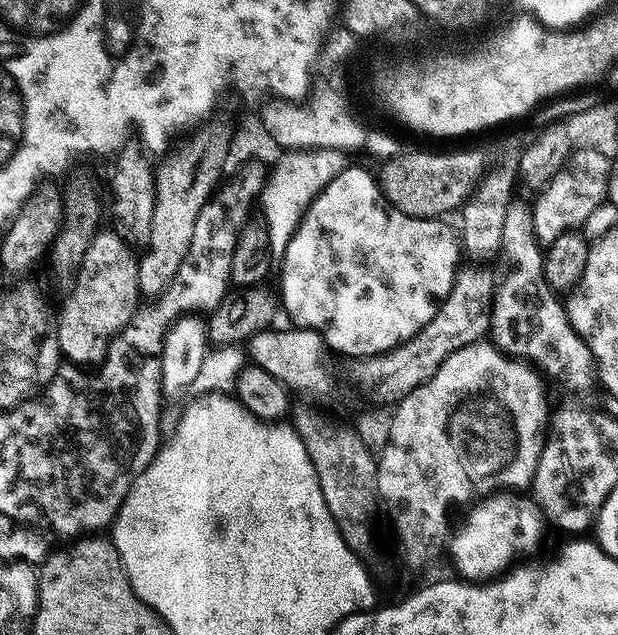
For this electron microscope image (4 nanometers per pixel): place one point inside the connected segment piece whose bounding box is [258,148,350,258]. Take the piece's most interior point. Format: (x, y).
(300, 175)

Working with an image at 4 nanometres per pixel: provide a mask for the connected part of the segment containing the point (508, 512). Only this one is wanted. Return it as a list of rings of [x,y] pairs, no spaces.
[[[501,490],[491,496],[477,499],[467,509],[464,521],[455,525],[450,539],[446,544],[446,552],[452,555],[452,564],[461,572],[459,575],[468,582],[492,582],[501,574],[507,573],[517,563],[519,556],[528,556],[540,544],[544,536],[544,516],[540,508],[531,500],[516,490]]]

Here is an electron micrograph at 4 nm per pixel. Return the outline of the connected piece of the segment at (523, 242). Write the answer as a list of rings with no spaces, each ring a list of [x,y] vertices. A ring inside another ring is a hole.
[[[513,198],[507,207],[502,225],[502,255],[512,269],[508,277],[498,284],[496,299],[492,303],[491,343],[501,352],[513,358],[531,362],[545,377],[555,379],[557,385],[568,390],[593,387],[588,376],[588,357],[591,356],[586,342],[574,330],[568,317],[567,307],[548,284],[544,276],[542,245],[536,238],[534,214],[529,201]]]

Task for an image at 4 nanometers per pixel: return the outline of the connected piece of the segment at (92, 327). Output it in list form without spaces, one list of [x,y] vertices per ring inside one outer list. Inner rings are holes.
[[[101,230],[90,242],[86,258],[70,285],[72,296],[58,308],[60,355],[77,366],[96,366],[108,352],[112,338],[125,328],[141,303],[138,256],[119,231]]]

